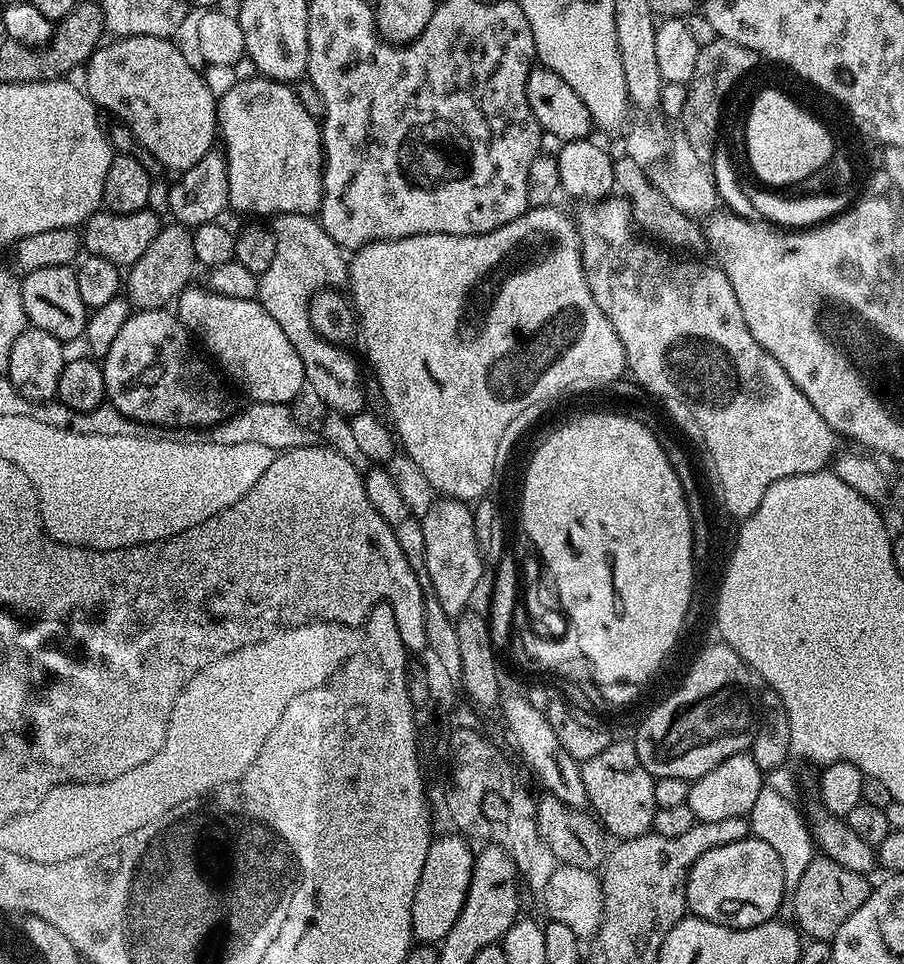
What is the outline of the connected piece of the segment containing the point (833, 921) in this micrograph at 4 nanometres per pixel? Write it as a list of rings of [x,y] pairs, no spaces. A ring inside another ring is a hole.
[[[813,855],[810,866],[806,866],[802,878],[798,878],[798,886],[790,896],[790,908],[796,911],[794,924],[809,941],[831,941],[842,930],[846,918],[866,902],[870,891],[869,877],[862,872],[846,870],[846,866],[838,866],[829,856]]]

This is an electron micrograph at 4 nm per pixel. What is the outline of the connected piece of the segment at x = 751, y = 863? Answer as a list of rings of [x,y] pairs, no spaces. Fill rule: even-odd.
[[[755,838],[730,842],[730,846],[718,846],[714,850],[706,850],[688,875],[688,908],[691,915],[700,916],[722,926],[731,928],[749,928],[758,926],[767,920],[777,919],[776,912],[786,904],[784,890],[784,875],[782,874],[782,862],[778,854],[770,846],[770,842],[762,842]]]

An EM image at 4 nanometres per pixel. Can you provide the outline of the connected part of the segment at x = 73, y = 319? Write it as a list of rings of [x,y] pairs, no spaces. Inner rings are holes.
[[[72,264],[62,266],[42,266],[42,270],[23,273],[20,280],[20,297],[24,307],[25,321],[46,334],[54,334],[62,342],[79,341],[88,324],[90,309],[82,302],[82,293],[78,291],[76,269]]]

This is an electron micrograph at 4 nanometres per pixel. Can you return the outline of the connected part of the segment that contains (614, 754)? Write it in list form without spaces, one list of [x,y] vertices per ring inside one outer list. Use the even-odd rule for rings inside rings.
[[[613,739],[602,754],[594,754],[594,758],[581,763],[580,773],[582,786],[586,786],[588,805],[609,837],[616,836],[612,838],[617,841],[629,840],[650,831],[657,809],[654,802],[656,780],[646,766],[642,766],[631,739]]]

